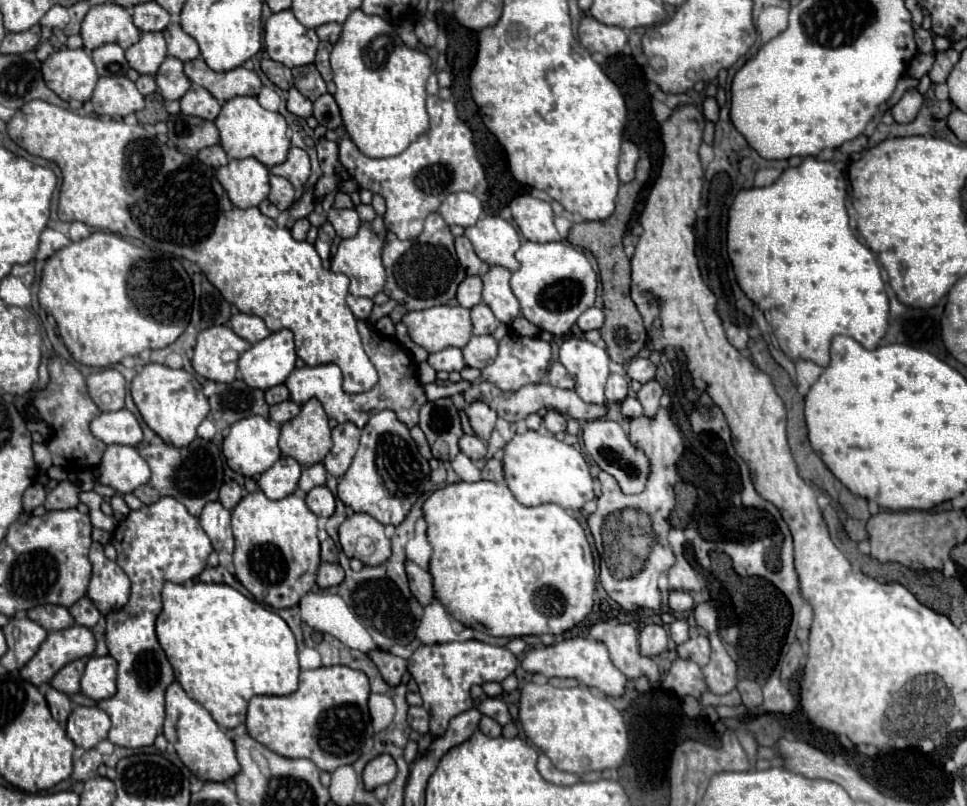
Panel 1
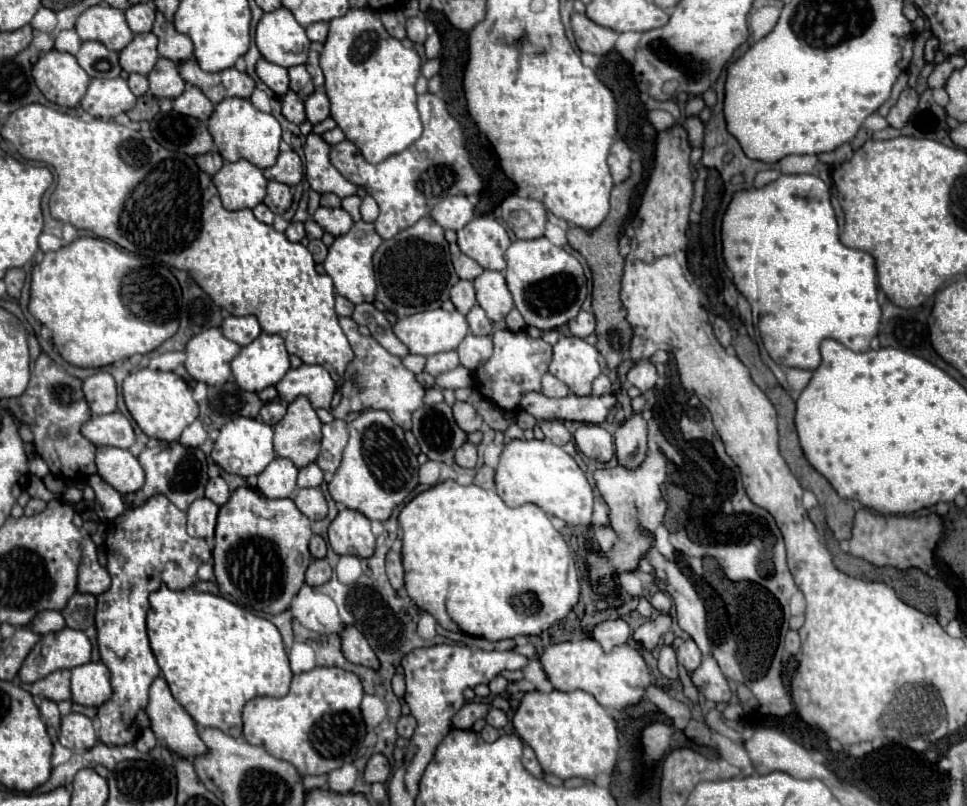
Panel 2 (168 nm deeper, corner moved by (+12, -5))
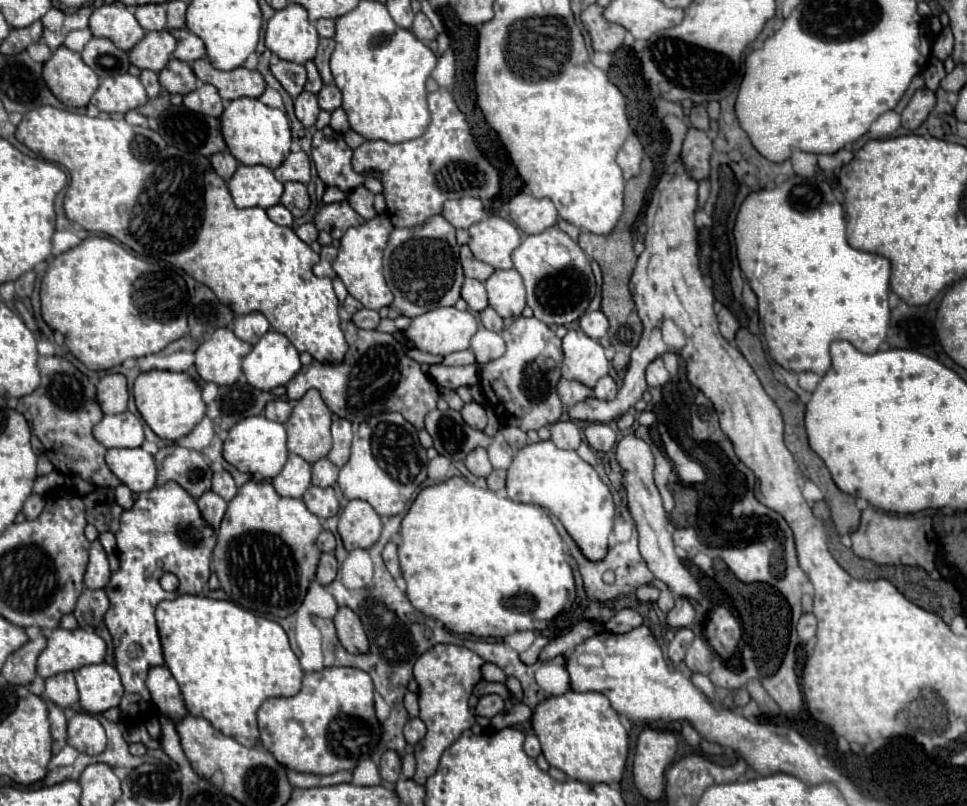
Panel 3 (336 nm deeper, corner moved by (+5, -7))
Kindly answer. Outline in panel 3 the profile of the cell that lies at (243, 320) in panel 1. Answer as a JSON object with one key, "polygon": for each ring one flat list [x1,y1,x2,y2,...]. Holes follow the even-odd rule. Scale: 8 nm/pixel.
{"polygon":[[252,312,246,316,236,316,234,318,234,334,250,344,256,344,262,334,266,334,270,328,268,320,260,312]]}

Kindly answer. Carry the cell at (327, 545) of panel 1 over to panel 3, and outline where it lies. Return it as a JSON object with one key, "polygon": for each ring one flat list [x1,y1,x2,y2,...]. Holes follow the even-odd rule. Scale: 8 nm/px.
{"polygon":[[322,530,320,532,320,536,318,536,318,548,322,550,322,552,334,552,334,548,336,548,336,540,334,540,334,534,330,532,330,530]]}

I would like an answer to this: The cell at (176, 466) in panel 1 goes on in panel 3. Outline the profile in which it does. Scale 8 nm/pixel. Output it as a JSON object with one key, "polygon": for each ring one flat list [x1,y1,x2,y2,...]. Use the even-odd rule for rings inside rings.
{"polygon":[[172,444,160,448,156,454,156,468,158,468,158,486,168,480,178,482,192,498,200,498,204,492,210,490,212,470,206,458,184,446]]}

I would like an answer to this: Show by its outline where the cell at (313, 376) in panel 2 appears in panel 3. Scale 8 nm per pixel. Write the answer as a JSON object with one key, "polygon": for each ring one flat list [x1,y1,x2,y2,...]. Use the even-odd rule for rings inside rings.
{"polygon":[[344,320,340,328,348,342,344,360,336,366,316,360,308,366,302,366,302,370,286,386,288,398,298,400,310,388,316,388,334,414,354,424,356,420,366,420,378,412,400,412,410,424,422,430,424,416,436,408,436,402,440,398,440,390,434,380,420,370,420,364,406,354,404,346,392,334,362,330,352,320]]}

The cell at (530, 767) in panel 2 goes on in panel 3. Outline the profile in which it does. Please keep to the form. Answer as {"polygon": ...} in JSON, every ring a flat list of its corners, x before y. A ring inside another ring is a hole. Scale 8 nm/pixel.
{"polygon":[[528,734,528,736,526,736,526,740,524,740,524,750,526,750,526,754,532,756,532,758,536,758,536,756,540,754,540,742,538,742,536,734]]}

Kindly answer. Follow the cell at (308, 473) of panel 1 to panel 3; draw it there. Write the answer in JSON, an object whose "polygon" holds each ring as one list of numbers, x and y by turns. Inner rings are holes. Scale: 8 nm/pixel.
{"polygon":[[322,458,318,460,314,466,312,466,312,484,316,486,334,486,336,480,338,480,338,466,334,466,328,458]]}

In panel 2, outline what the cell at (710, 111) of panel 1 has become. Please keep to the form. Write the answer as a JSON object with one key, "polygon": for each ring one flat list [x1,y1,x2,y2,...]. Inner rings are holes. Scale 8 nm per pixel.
{"polygon":[[691,116,691,118,685,120,683,126,689,132,691,146,701,146,703,144,703,122,701,122,701,118,699,116]]}

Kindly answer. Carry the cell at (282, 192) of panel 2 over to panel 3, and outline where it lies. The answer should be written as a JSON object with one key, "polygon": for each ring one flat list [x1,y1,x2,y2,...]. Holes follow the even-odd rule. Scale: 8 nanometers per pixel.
{"polygon":[[286,182,280,204,286,206,294,214,294,218,302,218,310,208,310,196,306,192,306,186,302,182]]}

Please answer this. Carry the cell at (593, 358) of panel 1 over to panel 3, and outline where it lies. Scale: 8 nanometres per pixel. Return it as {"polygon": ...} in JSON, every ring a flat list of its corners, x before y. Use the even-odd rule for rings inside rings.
{"polygon":[[568,330,562,338,564,362,562,378,578,380,590,388,608,374,608,358,598,340,586,336,578,330]]}

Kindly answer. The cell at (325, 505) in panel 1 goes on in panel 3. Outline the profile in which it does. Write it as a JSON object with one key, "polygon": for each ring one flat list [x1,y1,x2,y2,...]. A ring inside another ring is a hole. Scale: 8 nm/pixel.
{"polygon":[[310,486,304,494,304,504,306,508,316,514,318,518,330,518,334,514,338,514,340,504,336,498,334,488,318,488,318,486]]}

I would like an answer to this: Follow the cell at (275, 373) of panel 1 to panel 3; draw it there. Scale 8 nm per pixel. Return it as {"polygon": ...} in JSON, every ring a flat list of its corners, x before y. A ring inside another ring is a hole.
{"polygon":[[268,330,244,358,242,368,246,380,254,384,254,388,274,390,276,386,288,384,288,380,300,372,302,364,292,342,284,334]]}

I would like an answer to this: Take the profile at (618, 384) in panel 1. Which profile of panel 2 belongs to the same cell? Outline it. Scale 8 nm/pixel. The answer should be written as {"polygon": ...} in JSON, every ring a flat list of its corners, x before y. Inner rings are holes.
{"polygon":[[601,374,593,382,593,396,603,396,603,394,611,394,611,380,605,374]]}

